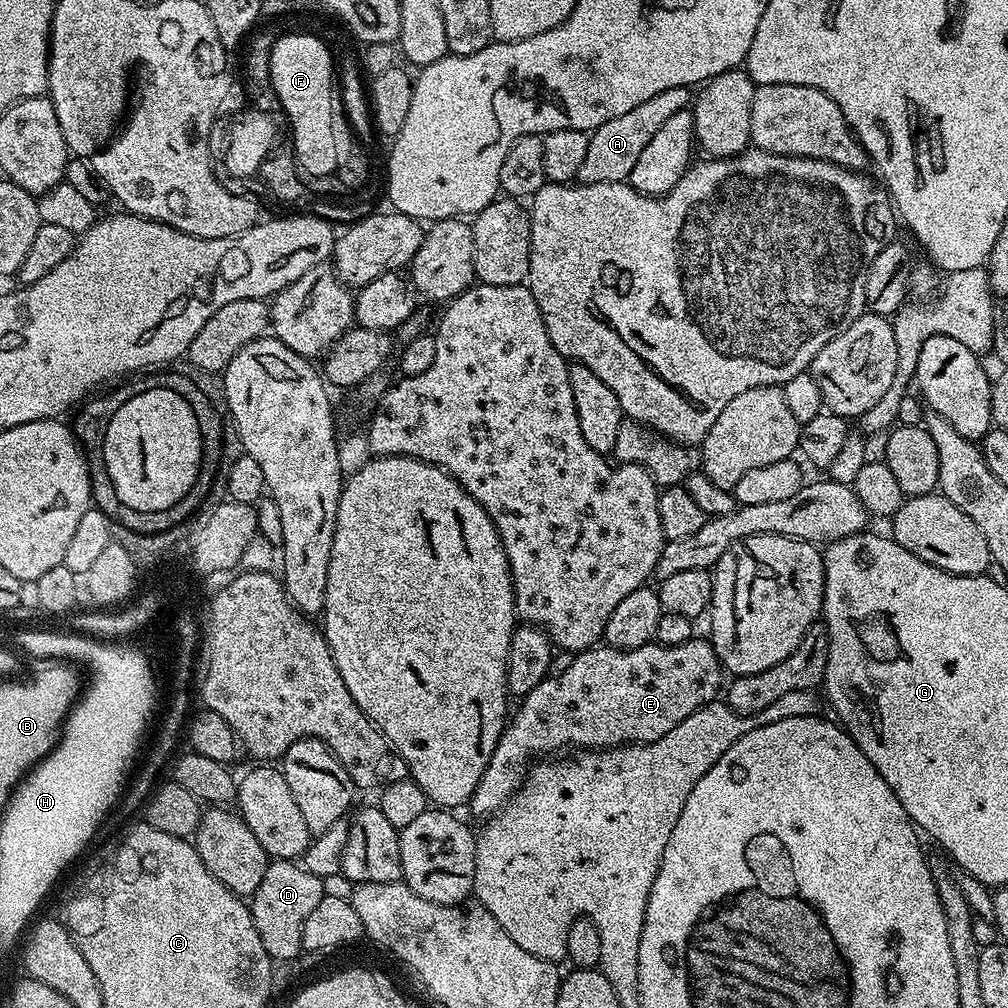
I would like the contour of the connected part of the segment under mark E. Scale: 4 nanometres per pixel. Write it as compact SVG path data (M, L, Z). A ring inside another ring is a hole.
M693 638L682 642L678 646L666 646L665 644L657 644L655 642L646 646L638 646L637 648L610 648L607 646L593 646L587 648L585 652L578 652L572 656L570 666L566 666L564 672L550 674L538 686L534 686L534 690L530 690L530 694L526 694L519 701L520 704L515 705L514 711L511 713L510 719L505 723L504 733L498 738L498 746L494 750L494 754L490 758L490 762L486 766L486 774L482 774L482 782L478 782L478 790L474 790L470 801L470 809L476 816L487 818L500 811L509 800L512 799L514 793L520 790L521 784L524 783L526 773L530 768L532 755L537 752L537 757L548 758L553 754L560 754L563 748L576 748L572 750L607 750L609 748L618 748L626 744L649 744L652 740L662 738L662 734L670 734L670 730L674 730L674 726L678 726L678 722L682 722L682 718L686 718L690 714L694 714L694 710L698 710L703 704L713 703L717 699L716 696L721 695L722 684L720 688L720 679L725 679L726 673L720 666L720 659L715 650L712 649L711 643L707 639L699 640Z

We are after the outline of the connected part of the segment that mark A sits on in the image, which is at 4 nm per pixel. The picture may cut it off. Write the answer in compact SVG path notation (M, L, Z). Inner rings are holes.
M671 88L662 94L654 94L647 102L634 106L627 114L619 118L610 118L610 122L602 122L602 126L593 128L586 146L586 159L578 169L576 180L582 184L598 186L602 182L627 181L630 170L634 170L642 150L650 143L650 138L658 134L662 122L670 118L670 114L685 111L693 103L694 92L692 88Z

